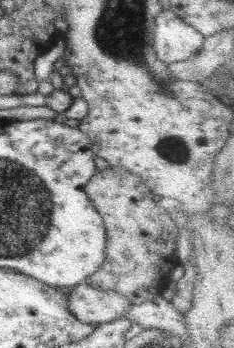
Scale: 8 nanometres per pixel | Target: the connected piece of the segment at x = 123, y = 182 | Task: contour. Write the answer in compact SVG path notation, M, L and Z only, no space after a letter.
M108 165L96 171L84 185L84 190L107 229L105 261L97 273L89 275L85 284L101 291L113 291L132 305L160 295L178 261L175 255L177 231L173 215L157 207L157 199L143 185L142 179L121 166Z

